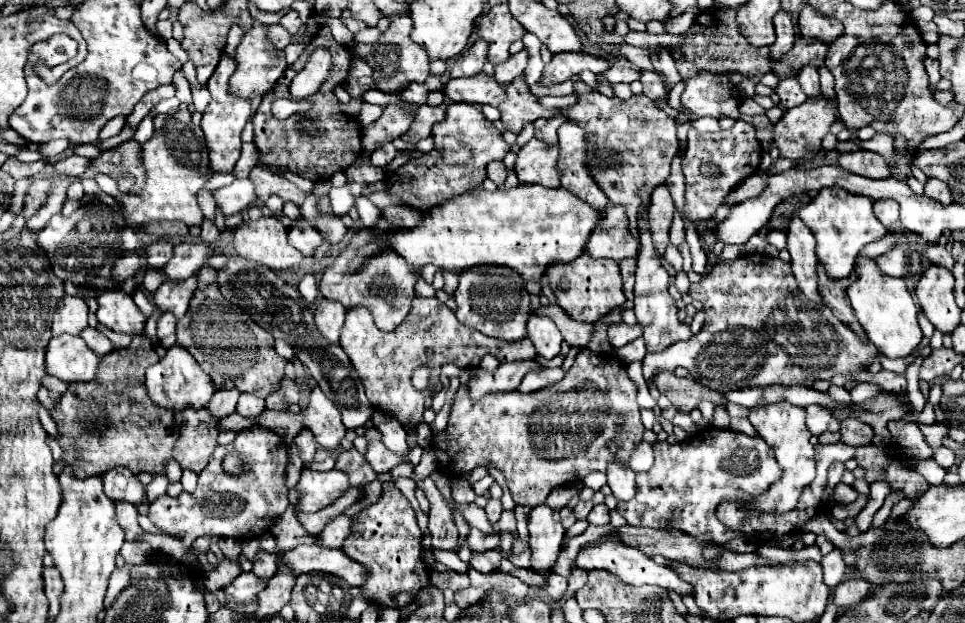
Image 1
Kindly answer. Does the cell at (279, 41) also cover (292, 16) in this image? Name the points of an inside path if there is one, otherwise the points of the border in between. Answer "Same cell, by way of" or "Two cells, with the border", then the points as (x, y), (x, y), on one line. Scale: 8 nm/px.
Two cells, with the border (279, 23), (280, 25), (282, 25), (282, 27), (285, 27), (289, 32), (292, 32), (292, 35), (295, 35)

